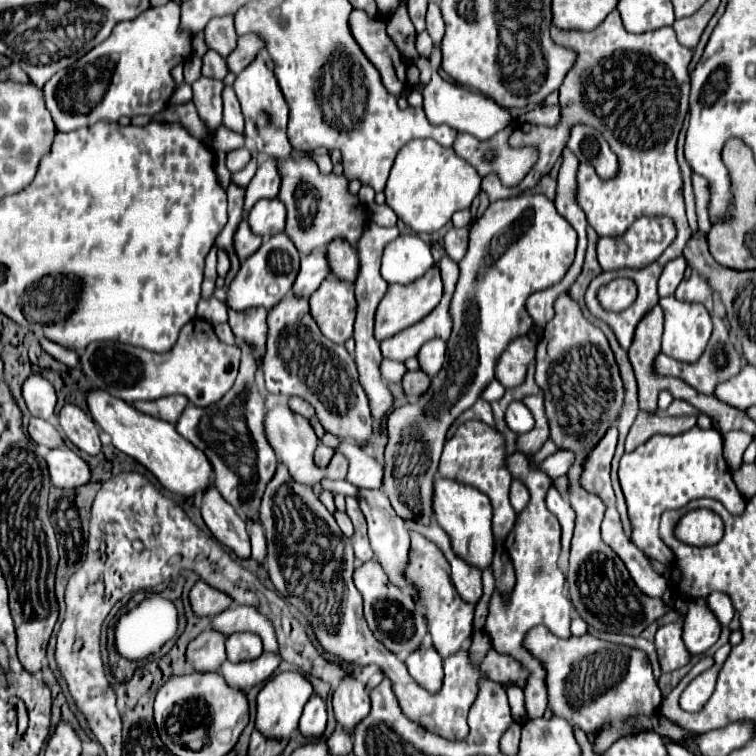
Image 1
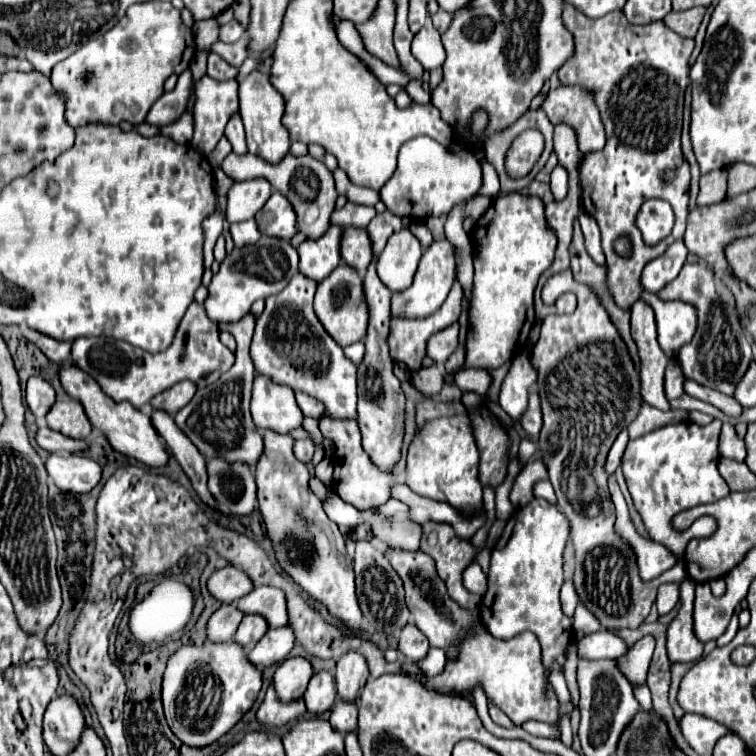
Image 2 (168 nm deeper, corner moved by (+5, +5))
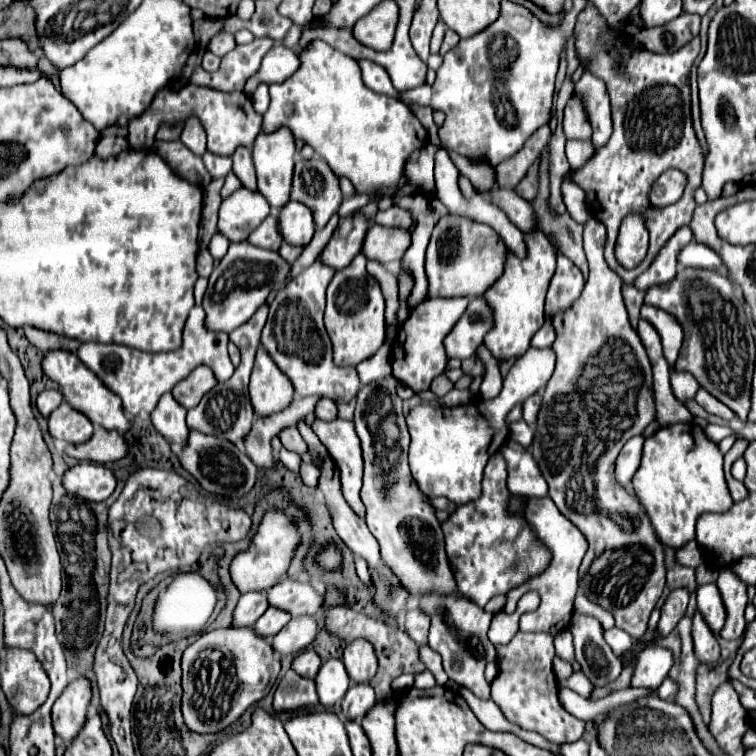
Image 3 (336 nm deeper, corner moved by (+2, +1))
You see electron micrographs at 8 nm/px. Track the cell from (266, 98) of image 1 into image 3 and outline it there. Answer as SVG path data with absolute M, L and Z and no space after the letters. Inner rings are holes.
M281 128L271 136L259 132L253 144L257 188L271 210L281 210L289 202L295 152L295 142L287 128Z

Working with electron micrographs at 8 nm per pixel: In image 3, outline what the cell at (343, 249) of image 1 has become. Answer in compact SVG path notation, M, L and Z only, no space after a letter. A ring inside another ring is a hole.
M373 224L363 242L363 254L369 260L379 260L381 264L387 264L391 260L399 262L409 246L411 246L409 230Z

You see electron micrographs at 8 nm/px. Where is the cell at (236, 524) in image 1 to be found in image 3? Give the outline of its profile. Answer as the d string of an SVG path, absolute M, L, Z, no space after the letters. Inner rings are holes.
M171 392L163 394L155 410L151 412L151 420L155 428L175 446L183 446L183 440L187 440L187 424L185 424L187 410L173 398Z

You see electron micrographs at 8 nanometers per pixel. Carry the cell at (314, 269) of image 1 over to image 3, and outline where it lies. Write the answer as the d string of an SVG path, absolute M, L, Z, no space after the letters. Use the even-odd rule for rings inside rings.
M355 212L347 218L339 220L337 230L333 232L327 248L319 256L323 264L341 270L351 264L351 260L361 252L365 234L369 230L369 218L361 212Z

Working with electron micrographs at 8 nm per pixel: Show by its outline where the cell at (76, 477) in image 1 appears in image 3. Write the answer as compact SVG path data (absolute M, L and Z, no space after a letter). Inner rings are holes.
M83 462L67 470L63 476L63 486L73 496L89 502L103 502L113 494L117 478L109 468L101 464Z

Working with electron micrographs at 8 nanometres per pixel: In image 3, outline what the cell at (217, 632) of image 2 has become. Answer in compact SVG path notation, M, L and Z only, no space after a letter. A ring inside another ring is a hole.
M247 592L239 598L239 604L233 614L233 624L235 626L255 624L267 608L269 608L269 602L265 592Z

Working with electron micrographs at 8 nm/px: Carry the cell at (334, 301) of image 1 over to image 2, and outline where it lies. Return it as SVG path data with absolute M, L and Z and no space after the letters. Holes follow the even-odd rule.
M340 264L328 278L324 278L318 284L318 290L316 290L316 296L314 296L314 312L316 312L318 320L322 322L324 330L328 330L328 334L342 348L362 340L364 338L364 328L368 324L368 310L364 308L360 274L346 264Z

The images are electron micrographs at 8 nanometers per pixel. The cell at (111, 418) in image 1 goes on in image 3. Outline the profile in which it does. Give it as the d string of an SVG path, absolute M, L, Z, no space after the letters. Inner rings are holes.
M49 350L45 352L43 360L41 360L43 372L59 384L65 400L79 412L83 412L93 424L99 424L107 430L119 430L119 432L127 432L129 430L129 420L123 414L121 408L121 400L119 396L115 396L85 364L81 364L81 360L77 358L75 352L67 352L67 350Z

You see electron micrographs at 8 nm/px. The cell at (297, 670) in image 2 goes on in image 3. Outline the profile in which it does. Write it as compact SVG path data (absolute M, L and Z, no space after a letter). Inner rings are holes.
M307 648L307 652L303 650L295 660L293 660L293 666L291 666L295 672L299 672L301 676L307 676L307 678L315 678L319 668L321 668L321 658L315 650Z

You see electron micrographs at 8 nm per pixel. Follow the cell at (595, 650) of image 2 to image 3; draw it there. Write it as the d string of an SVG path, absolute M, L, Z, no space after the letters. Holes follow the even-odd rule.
M621 628L605 630L605 640L619 658L621 658L621 652L627 652L627 648L633 648L633 638L627 632L623 632Z

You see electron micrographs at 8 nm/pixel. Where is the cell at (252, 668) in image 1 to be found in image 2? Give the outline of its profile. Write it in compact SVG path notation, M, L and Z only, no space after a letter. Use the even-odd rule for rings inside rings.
M288 626L268 630L266 636L262 636L262 640L248 652L248 660L252 660L256 668L274 666L288 656L292 646L294 646L294 636Z

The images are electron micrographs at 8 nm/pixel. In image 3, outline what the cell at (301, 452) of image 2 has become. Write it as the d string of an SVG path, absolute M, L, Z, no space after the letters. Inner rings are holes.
M289 426L289 428L281 430L279 432L279 440L291 452L297 452L297 454L305 454L307 452L307 444L305 444L305 440L301 438L301 434L299 434L299 430L295 426Z

